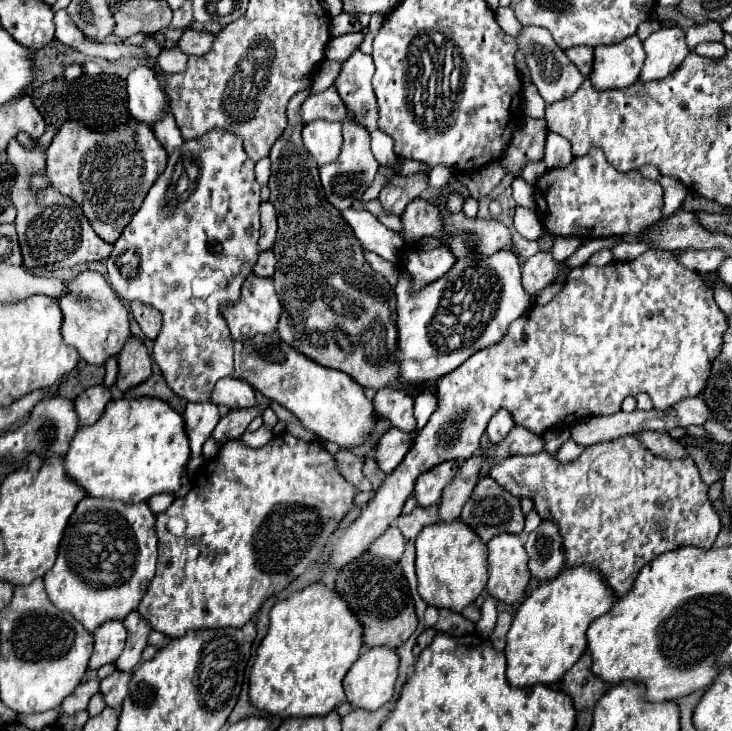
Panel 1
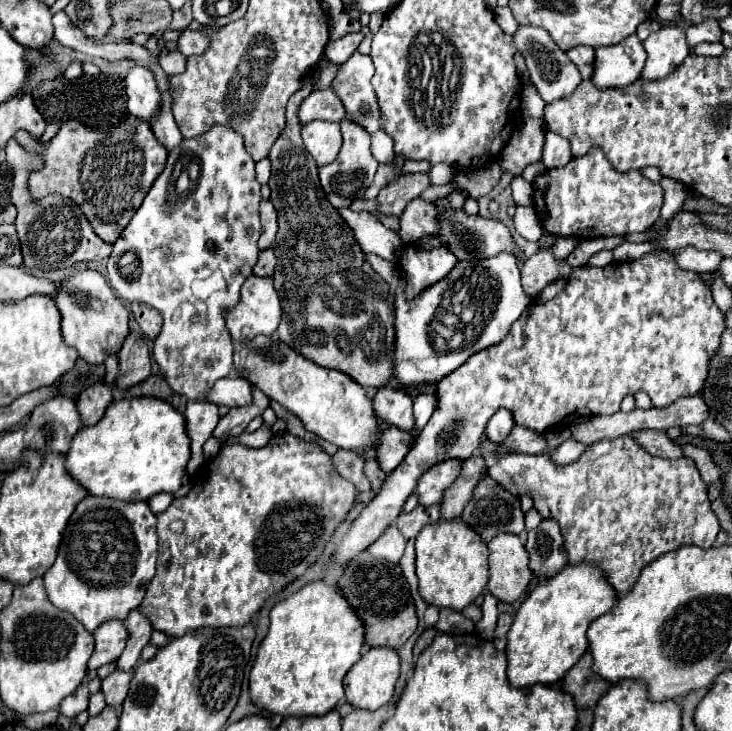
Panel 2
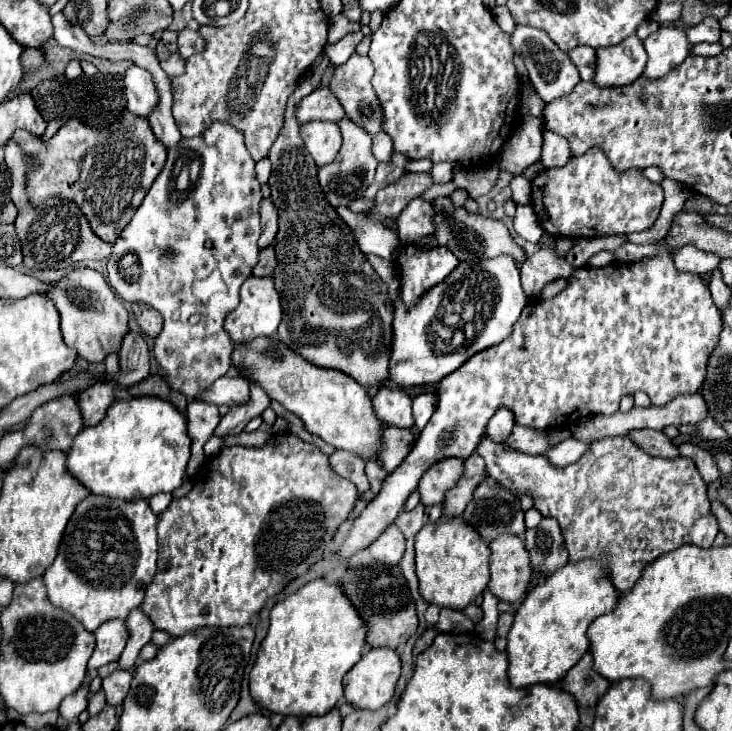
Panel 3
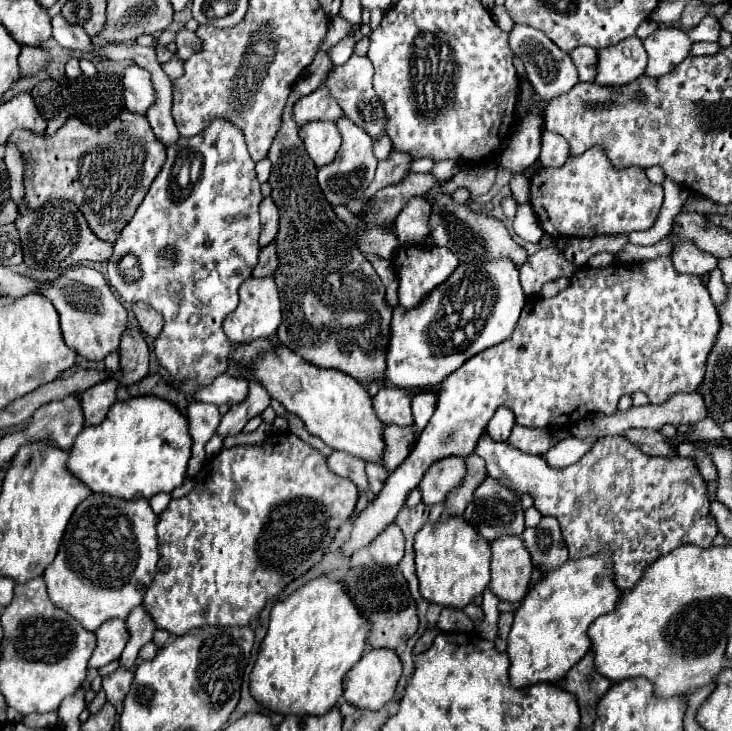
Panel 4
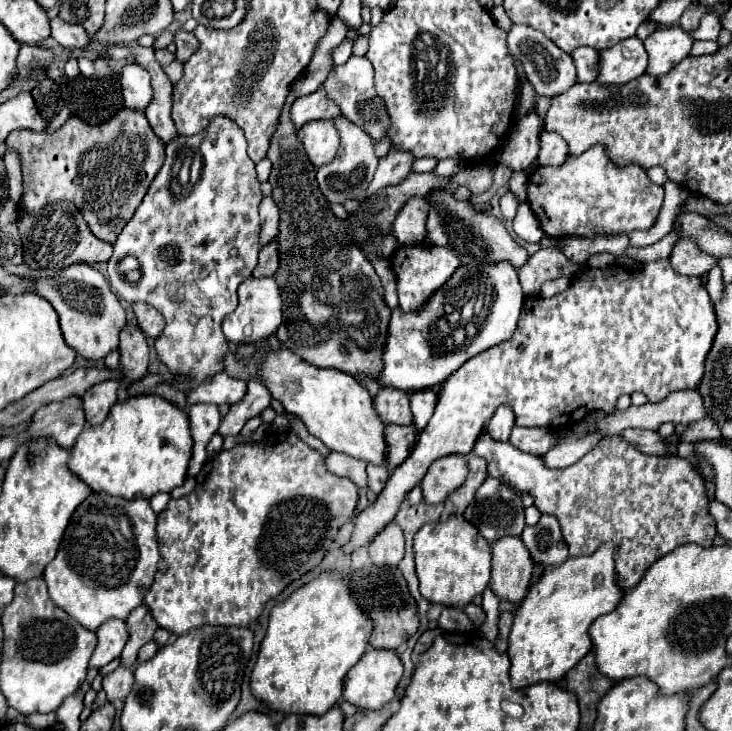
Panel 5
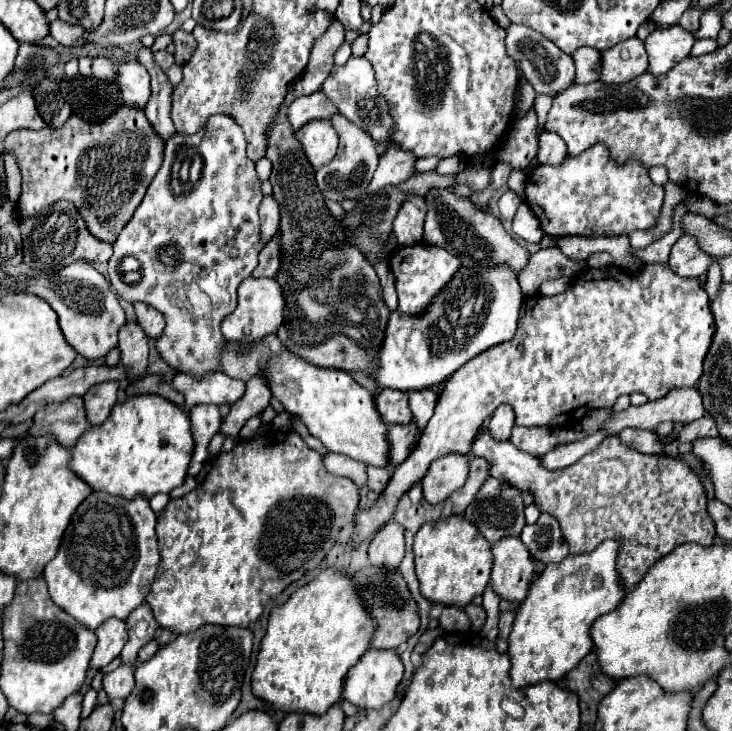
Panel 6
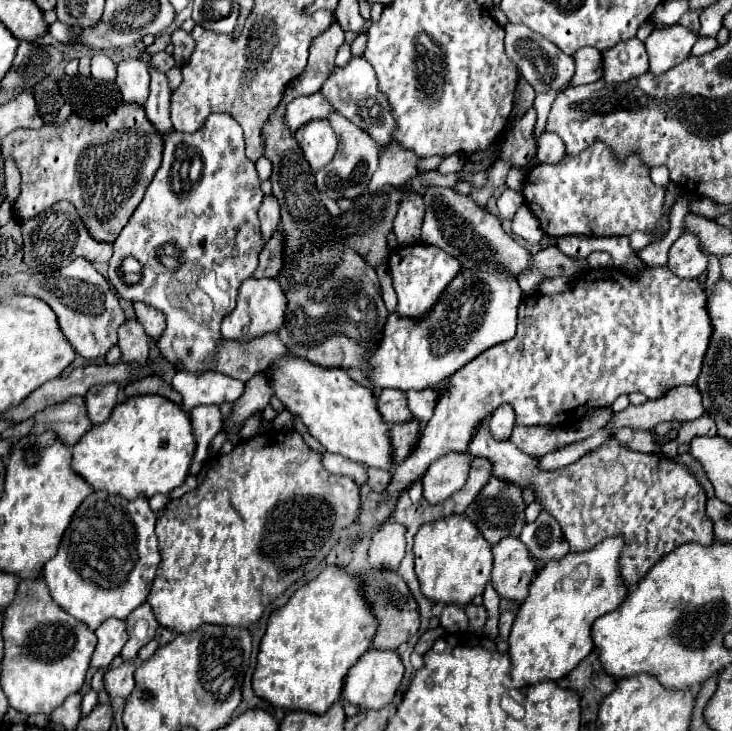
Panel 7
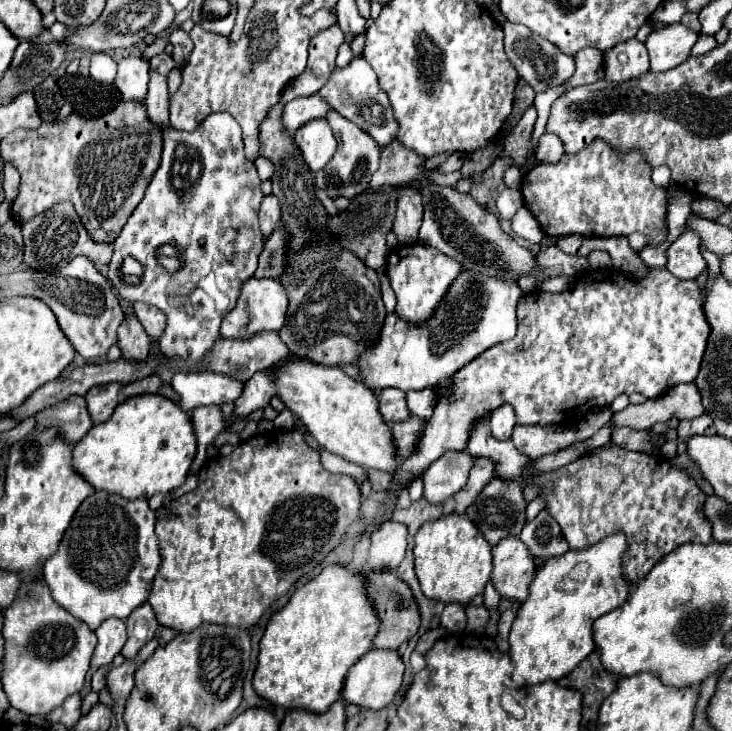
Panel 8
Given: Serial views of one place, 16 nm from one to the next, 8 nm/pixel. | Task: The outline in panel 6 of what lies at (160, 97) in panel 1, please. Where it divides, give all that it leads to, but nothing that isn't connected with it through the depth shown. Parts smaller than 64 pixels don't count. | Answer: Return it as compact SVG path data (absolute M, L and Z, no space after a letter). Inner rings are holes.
M126 60L118 66L118 86L122 90L122 98L130 106L144 108L150 96L150 74L142 62Z

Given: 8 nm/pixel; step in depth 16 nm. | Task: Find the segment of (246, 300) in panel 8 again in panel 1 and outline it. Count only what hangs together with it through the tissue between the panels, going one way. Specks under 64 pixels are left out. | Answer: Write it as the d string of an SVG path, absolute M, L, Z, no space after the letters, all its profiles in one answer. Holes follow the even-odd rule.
M250 274L242 284L238 304L224 308L224 320L232 340L250 340L256 334L272 334L278 328L282 306L272 278Z

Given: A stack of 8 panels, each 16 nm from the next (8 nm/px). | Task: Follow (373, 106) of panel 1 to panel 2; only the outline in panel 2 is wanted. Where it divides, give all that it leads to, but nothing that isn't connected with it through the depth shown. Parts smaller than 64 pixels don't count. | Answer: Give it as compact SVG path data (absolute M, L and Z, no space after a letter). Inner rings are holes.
M354 52L348 58L348 62L344 62L338 68L330 84L336 96L340 96L340 102L344 104L348 118L360 124L368 134L380 130L380 106L370 82L372 76L374 76L372 60L368 56Z

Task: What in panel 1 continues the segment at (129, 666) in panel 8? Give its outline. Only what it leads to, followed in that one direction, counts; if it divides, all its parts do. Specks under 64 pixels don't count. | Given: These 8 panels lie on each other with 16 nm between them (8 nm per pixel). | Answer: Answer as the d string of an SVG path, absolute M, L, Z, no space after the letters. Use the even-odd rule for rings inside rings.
M114 670L108 678L104 678L100 682L100 692L104 694L104 702L112 708L120 708L126 694L128 694L128 684L130 684L132 674L122 672L122 670Z

